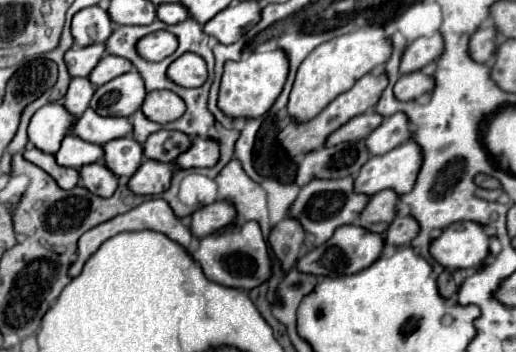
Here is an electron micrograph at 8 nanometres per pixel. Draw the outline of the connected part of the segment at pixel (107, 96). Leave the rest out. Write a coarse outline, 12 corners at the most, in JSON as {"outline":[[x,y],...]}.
{"outline":[[133,69],[97,87],[91,109],[129,117],[147,91]]}

